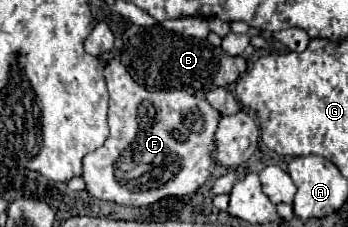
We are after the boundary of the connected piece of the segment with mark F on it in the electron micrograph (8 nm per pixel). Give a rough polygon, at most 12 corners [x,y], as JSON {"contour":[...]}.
{"contour":[[105,65],[87,191],[147,207],[209,177],[219,113]]}

